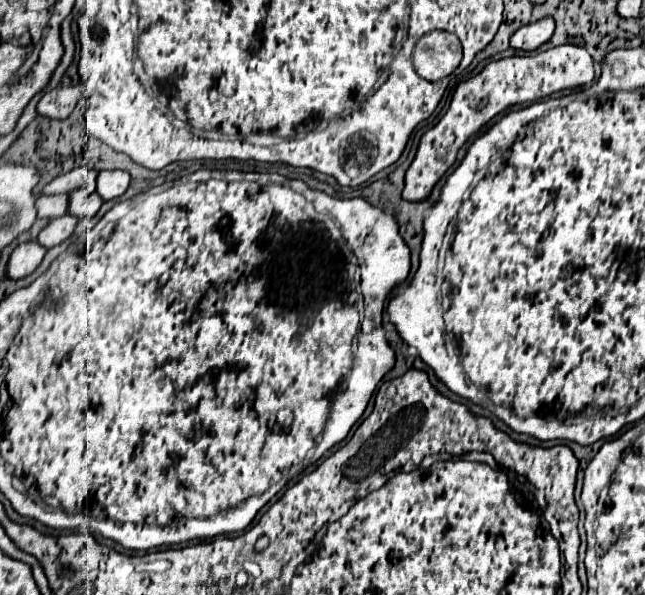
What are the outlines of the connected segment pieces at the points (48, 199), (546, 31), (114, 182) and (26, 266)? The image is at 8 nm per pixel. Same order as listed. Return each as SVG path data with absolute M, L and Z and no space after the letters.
M41 195L37 199L37 217L57 219L67 215L69 195Z
M545 17L537 23L529 23L521 29L517 29L509 41L509 45L513 49L521 49L521 51L533 51L537 47L541 47L543 43L547 43L551 39L555 31L555 23L551 17Z
M101 171L97 177L97 193L109 201L121 197L129 187L131 175L125 171Z
M29 241L29 243L21 243L13 253L11 253L11 259L9 259L9 265L7 265L7 273L11 279L23 279L27 275L31 275L39 263L43 261L47 249L41 247L37 241Z

